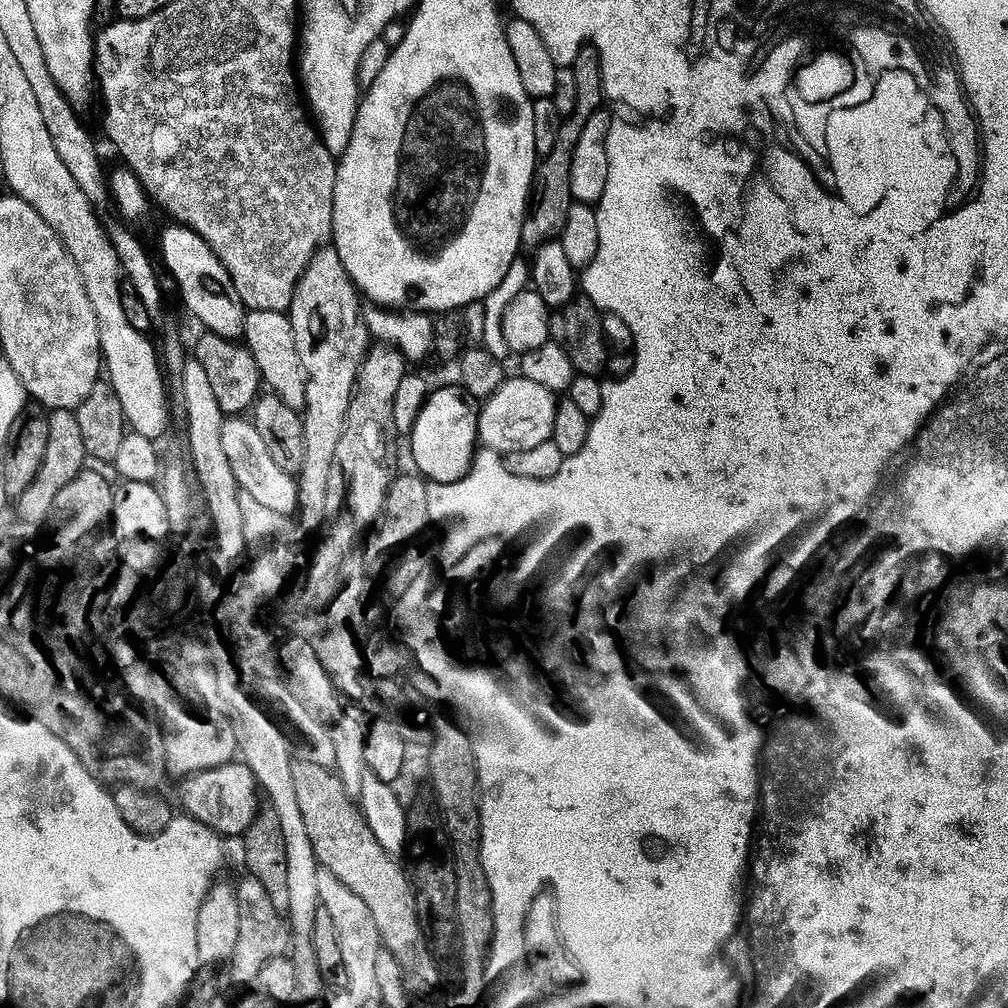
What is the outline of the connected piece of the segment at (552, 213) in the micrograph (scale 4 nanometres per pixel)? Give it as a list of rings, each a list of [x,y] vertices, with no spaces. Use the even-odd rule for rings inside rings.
[[[586,43],[579,48],[578,54],[572,59],[570,65],[574,80],[574,106],[572,115],[561,119],[558,138],[548,154],[539,157],[536,173],[532,176],[531,204],[524,217],[524,225],[520,231],[520,243],[525,249],[536,250],[545,242],[551,241],[560,232],[566,222],[566,214],[574,203],[570,190],[570,162],[572,151],[577,145],[579,135],[588,118],[599,111],[603,101],[603,88],[600,78],[600,60],[597,50]]]

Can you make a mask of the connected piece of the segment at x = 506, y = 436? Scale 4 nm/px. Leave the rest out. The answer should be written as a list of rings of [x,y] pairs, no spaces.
[[[521,374],[509,375],[479,405],[476,417],[476,435],[479,443],[489,452],[503,454],[514,450],[530,450],[530,446],[538,446],[551,439],[554,414],[556,413],[556,396],[542,384],[537,384]]]

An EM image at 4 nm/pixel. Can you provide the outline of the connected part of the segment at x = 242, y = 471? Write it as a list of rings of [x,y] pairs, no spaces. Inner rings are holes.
[[[232,414],[222,422],[222,451],[230,461],[230,470],[234,470],[236,486],[241,492],[250,494],[254,502],[267,506],[269,510],[281,514],[295,513],[298,508],[298,480],[291,476],[288,468],[278,466],[274,458],[270,458],[270,450],[266,450],[266,442],[262,442],[258,430],[254,430],[251,419],[240,414]]]

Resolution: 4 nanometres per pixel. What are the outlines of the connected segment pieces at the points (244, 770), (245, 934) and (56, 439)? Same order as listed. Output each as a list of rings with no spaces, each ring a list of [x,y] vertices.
[[[229,762],[210,770],[193,772],[183,777],[184,789],[180,792],[180,804],[187,815],[215,828],[221,837],[239,837],[254,815],[258,785],[252,771],[243,762]]]
[[[243,875],[242,880],[236,884],[236,897],[238,898],[238,935],[237,944],[234,945],[234,953],[229,964],[229,979],[233,985],[246,984],[250,980],[259,979],[262,966],[272,957],[285,955],[291,947],[291,932],[288,922],[283,913],[277,910],[274,902],[267,897],[266,890],[262,887],[262,882],[253,876]]]
[[[71,408],[51,409],[48,412],[48,429],[50,438],[46,438],[46,458],[42,458],[42,466],[38,466],[38,474],[34,474],[34,482],[30,482],[30,486],[26,486],[26,490],[22,490],[22,494],[14,500],[14,508],[15,504],[17,508],[15,519],[22,524],[40,526],[43,520],[45,523],[46,517],[52,511],[52,503],[58,490],[62,490],[62,486],[66,486],[70,478],[74,478],[86,468],[82,426],[78,426],[75,411]]]

